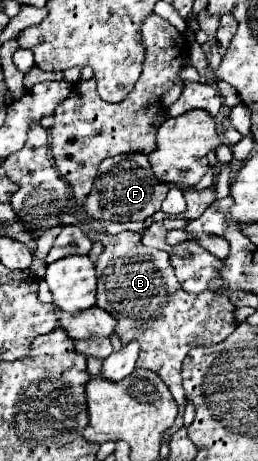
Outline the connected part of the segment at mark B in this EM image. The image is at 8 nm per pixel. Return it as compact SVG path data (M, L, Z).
M61 213L60 218L62 224L77 225L83 229L90 240L99 241L103 244L103 252L101 252L99 260L95 262L95 266L97 266L97 306L111 312L117 318L115 334L121 338L123 344L129 344L133 340L137 340L141 344L137 368L157 372L161 376L161 380L167 384L167 388L171 390L173 398L175 398L178 414L173 426L163 433L163 444L184 425L183 415L187 398L185 398L185 392L183 386L181 386L181 362L183 362L183 358L187 356L191 346L207 346L207 344L217 344L217 342L225 340L237 328L235 306L229 302L229 296L225 292L201 292L201 294L185 292L181 288L179 280L175 278L173 266L169 262L169 254L163 252L163 250L143 246L141 244L141 234L125 230L121 234L109 236L109 234L95 232L89 227L83 226L71 214Z

